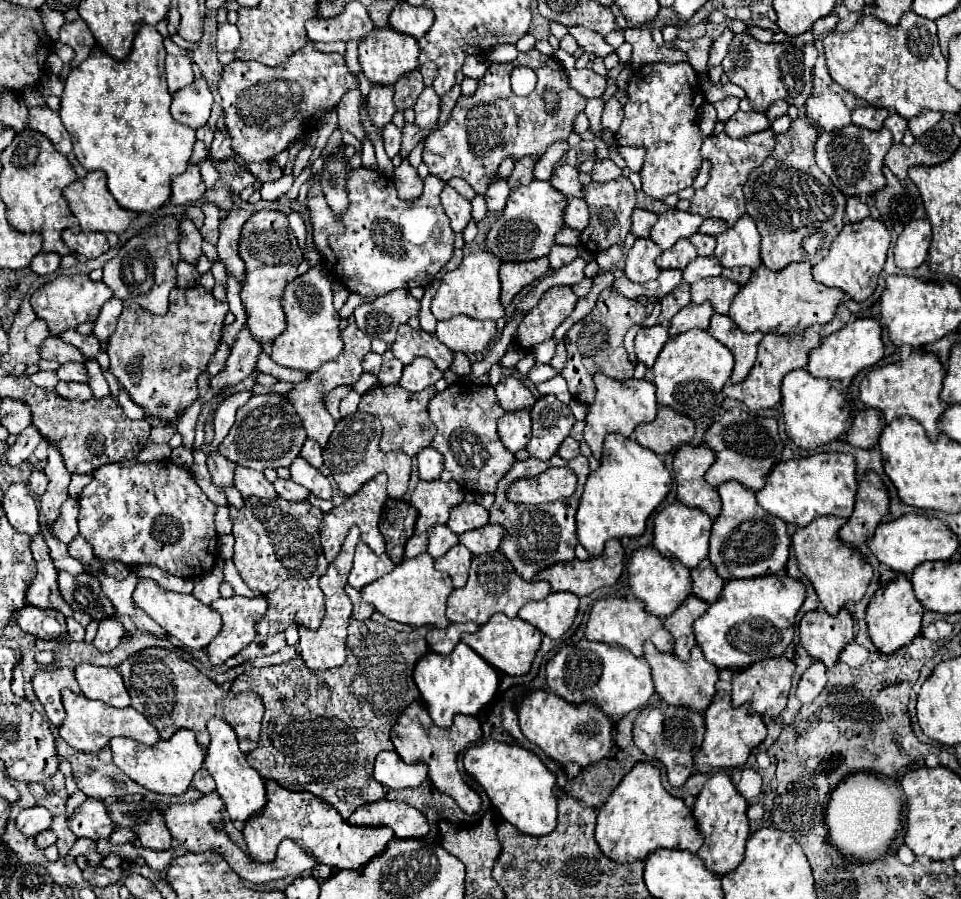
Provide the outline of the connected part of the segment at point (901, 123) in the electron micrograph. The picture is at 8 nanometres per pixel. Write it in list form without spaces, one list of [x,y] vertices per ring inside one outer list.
[[[890,114],[886,120],[884,120],[884,126],[892,132],[892,136],[894,136],[894,142],[898,144],[898,142],[902,142],[902,136],[904,136],[904,130],[908,128],[908,122],[900,116],[900,114]]]

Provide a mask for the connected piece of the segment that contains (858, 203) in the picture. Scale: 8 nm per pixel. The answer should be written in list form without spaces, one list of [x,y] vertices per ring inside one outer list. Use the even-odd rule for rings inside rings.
[[[858,196],[848,198],[848,206],[846,206],[846,222],[860,222],[866,216],[870,216],[870,210],[866,206],[866,202],[862,202]]]

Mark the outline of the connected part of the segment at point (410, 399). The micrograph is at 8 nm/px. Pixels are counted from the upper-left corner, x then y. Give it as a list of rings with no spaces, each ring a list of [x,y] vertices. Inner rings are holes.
[[[376,386],[372,388],[370,392],[366,392],[362,396],[362,402],[358,406],[360,412],[368,412],[372,416],[376,416],[380,422],[382,422],[382,428],[384,428],[384,434],[382,434],[382,440],[380,440],[380,448],[384,452],[390,452],[390,450],[400,450],[400,452],[406,452],[408,456],[416,456],[418,450],[430,446],[436,430],[434,430],[434,424],[430,422],[428,418],[428,412],[426,412],[426,406],[428,406],[428,400],[436,394],[436,388],[430,386],[418,394],[410,394],[406,390],[402,390],[400,386]]]

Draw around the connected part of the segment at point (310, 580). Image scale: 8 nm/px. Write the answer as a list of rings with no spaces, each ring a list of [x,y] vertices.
[[[276,496],[270,502],[262,502],[262,498],[244,498],[242,508],[228,506],[228,510],[230,510],[230,520],[234,524],[232,536],[236,540],[232,562],[238,574],[242,576],[242,580],[250,586],[250,590],[258,590],[267,596],[269,605],[266,616],[270,620],[280,620],[284,626],[294,622],[316,630],[324,616],[324,594],[318,588],[318,578],[326,572],[328,566],[318,534],[318,526],[322,522],[320,508],[314,508],[308,500],[286,502],[284,498]]]

